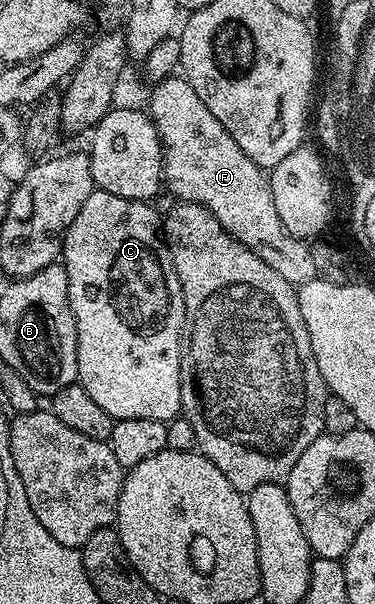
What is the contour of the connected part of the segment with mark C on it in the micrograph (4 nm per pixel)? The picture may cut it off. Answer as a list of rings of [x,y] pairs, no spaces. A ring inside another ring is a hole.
[[[94,190],[81,204],[81,212],[77,212],[77,220],[69,224],[69,228],[63,234],[61,243],[61,265],[65,268],[69,280],[69,304],[73,308],[73,316],[77,324],[77,379],[78,385],[93,396],[93,401],[105,408],[109,416],[116,420],[161,420],[172,422],[180,417],[183,405],[181,404],[181,380],[179,379],[179,357],[183,351],[185,327],[185,300],[181,292],[181,280],[177,280],[177,272],[173,268],[173,260],[169,256],[167,246],[163,243],[161,233],[161,214],[154,210],[151,202],[138,202],[137,200],[125,200],[121,196],[113,196],[104,190]]]

